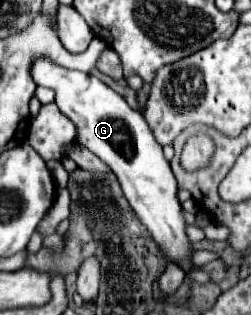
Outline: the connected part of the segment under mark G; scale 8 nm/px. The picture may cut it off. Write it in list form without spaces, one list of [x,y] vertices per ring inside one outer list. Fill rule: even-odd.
[[[47,56],[33,60],[31,78],[37,86],[45,86],[55,92],[55,104],[77,128],[77,142],[89,148],[115,172],[133,212],[139,216],[141,224],[145,224],[151,236],[161,244],[167,256],[171,256],[173,262],[177,262],[185,272],[193,272],[195,282],[209,282],[207,272],[195,270],[189,264],[191,246],[185,234],[187,222],[177,200],[177,180],[141,112],[133,110],[97,76],[63,68],[47,60]]]

